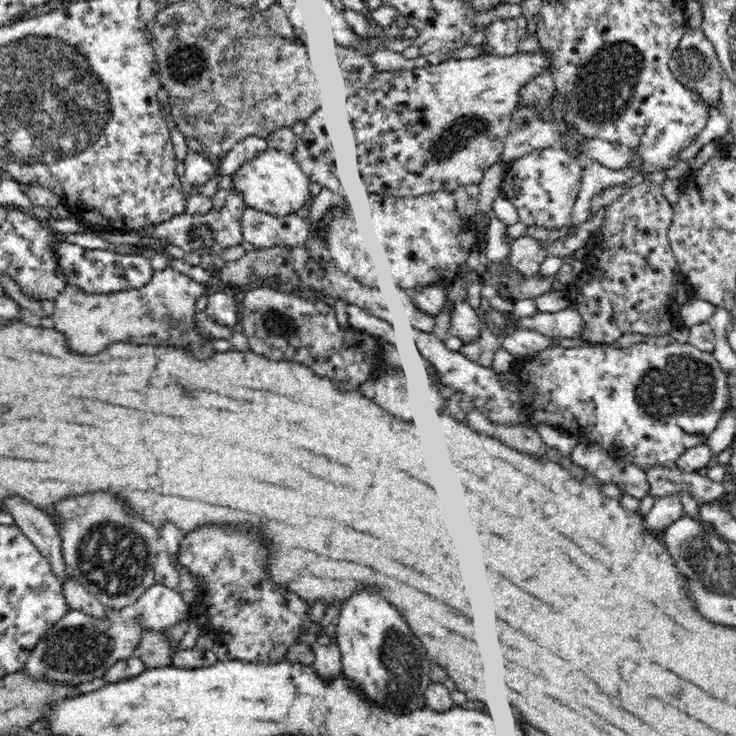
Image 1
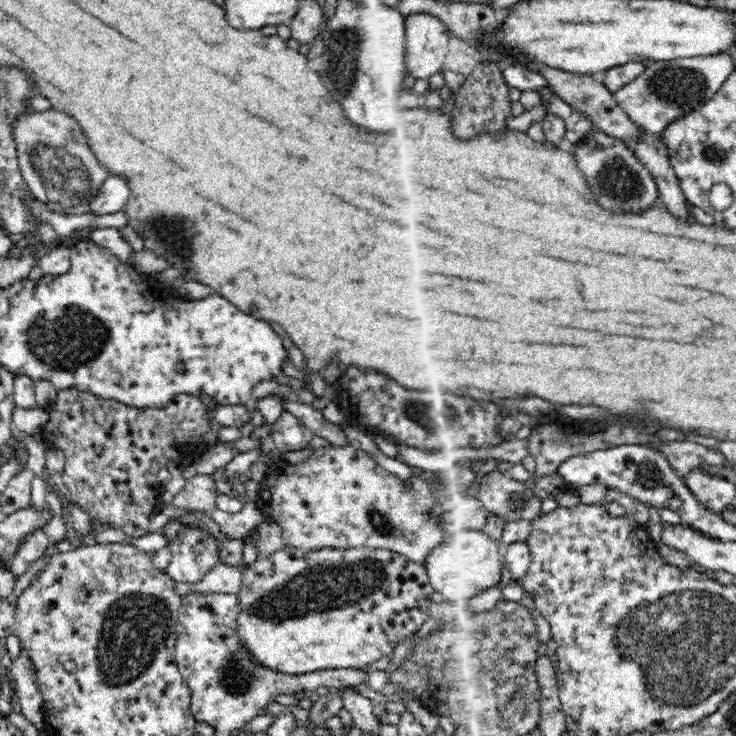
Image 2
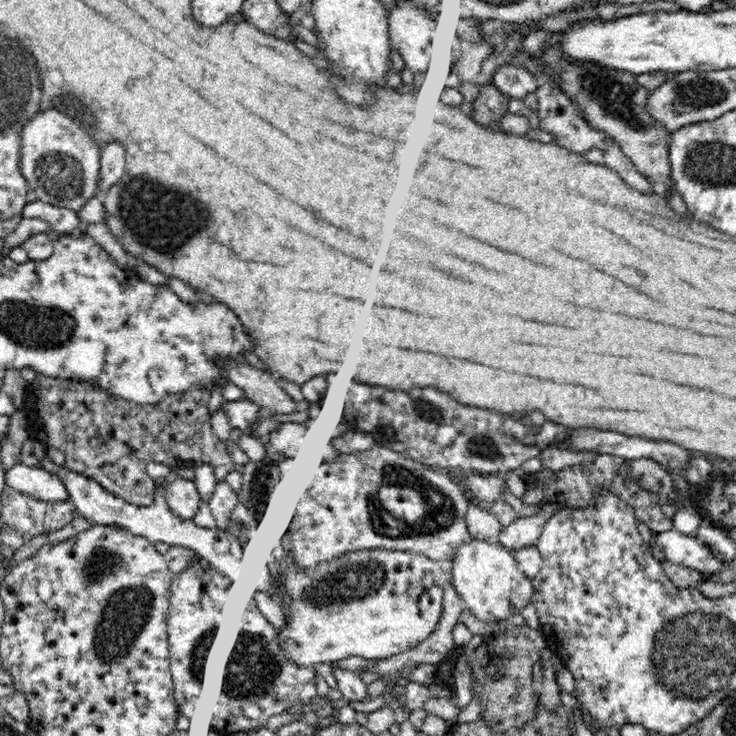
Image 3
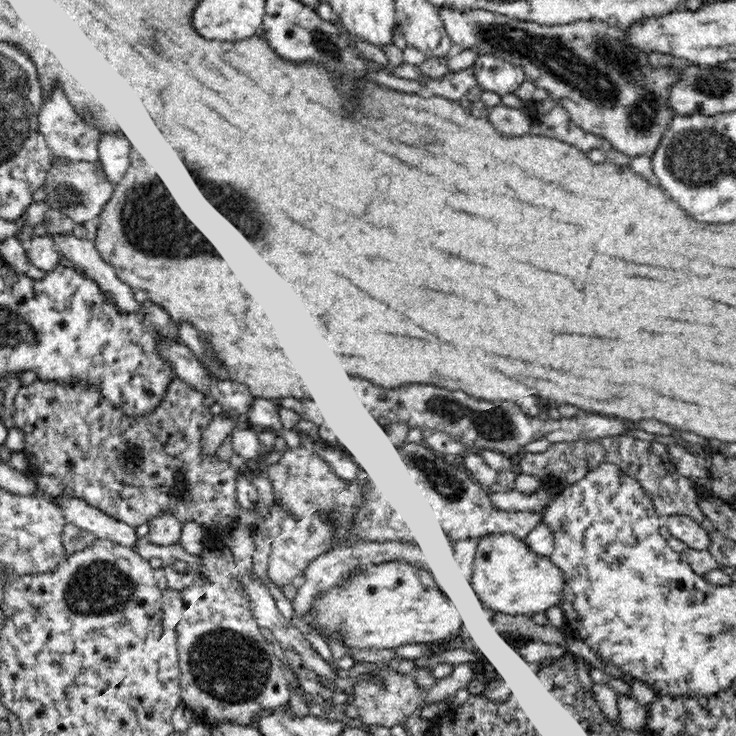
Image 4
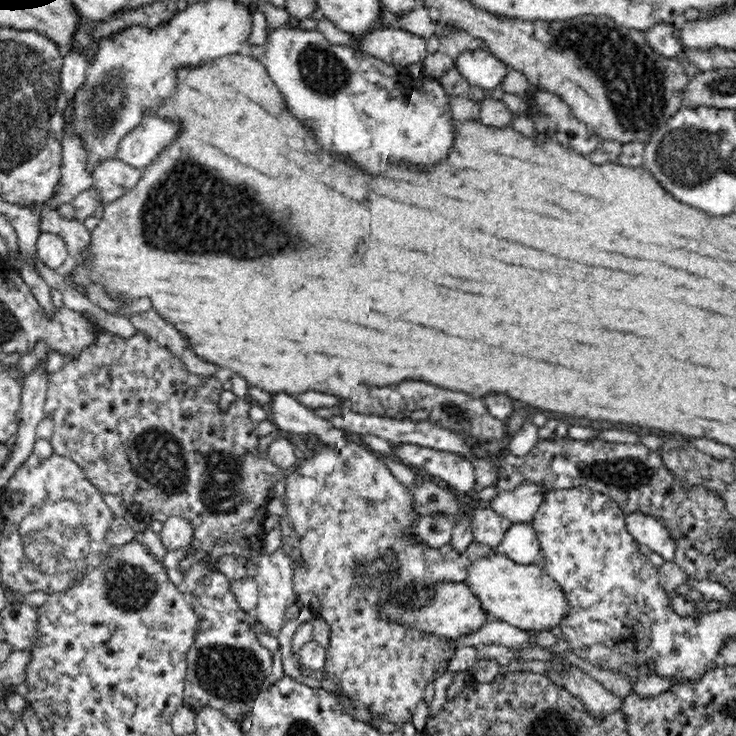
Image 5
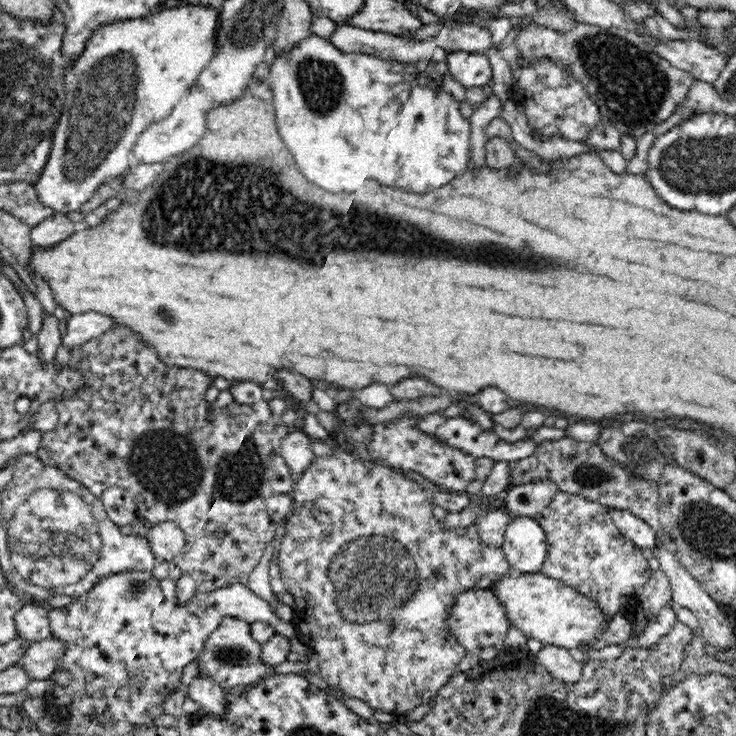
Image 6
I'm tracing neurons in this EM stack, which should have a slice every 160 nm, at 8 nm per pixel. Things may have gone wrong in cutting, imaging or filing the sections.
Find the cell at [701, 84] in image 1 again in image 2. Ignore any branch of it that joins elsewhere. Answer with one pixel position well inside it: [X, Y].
[33, 709]

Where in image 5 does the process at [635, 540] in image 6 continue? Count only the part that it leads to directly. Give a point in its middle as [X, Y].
[653, 533]

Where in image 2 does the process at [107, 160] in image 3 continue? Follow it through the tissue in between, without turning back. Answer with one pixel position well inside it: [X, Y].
[115, 193]

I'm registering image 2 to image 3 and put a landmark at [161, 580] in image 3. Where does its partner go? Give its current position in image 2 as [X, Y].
[171, 590]

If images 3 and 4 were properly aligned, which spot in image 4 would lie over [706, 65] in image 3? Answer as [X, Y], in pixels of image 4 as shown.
[701, 56]

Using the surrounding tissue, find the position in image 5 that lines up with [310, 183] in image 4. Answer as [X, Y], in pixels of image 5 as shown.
[302, 196]

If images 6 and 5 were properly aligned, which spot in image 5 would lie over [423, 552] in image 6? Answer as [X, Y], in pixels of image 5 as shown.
[421, 550]

